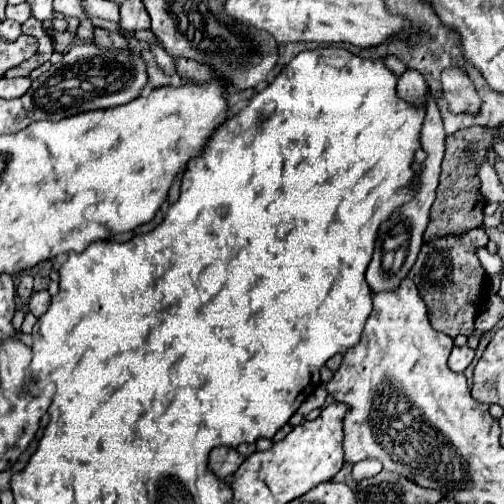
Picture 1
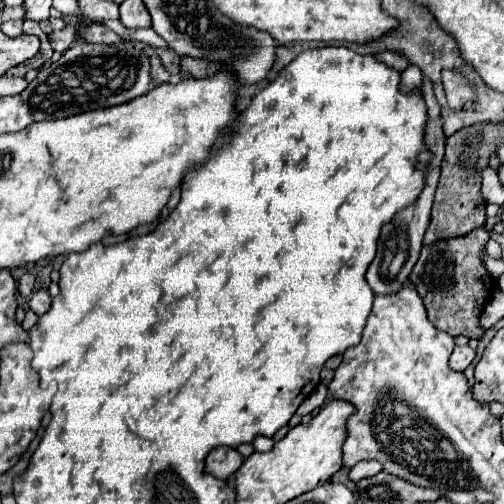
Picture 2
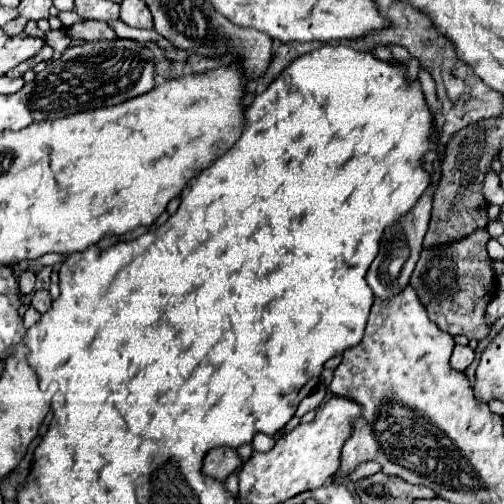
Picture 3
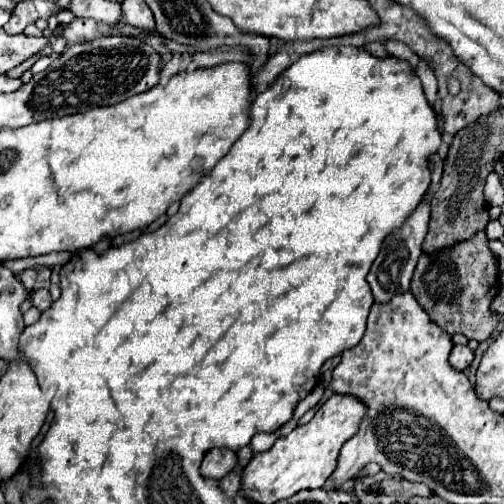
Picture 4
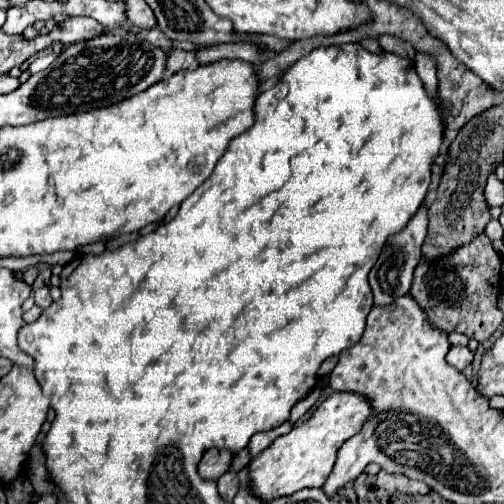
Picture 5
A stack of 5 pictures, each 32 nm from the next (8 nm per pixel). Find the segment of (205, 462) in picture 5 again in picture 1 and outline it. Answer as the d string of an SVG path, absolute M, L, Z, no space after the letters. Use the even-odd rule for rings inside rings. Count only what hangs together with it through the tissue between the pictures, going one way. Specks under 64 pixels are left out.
M228 446L214 448L208 458L210 470L222 480L228 480L240 468L242 462L244 462L244 456L238 454L236 448L228 448Z

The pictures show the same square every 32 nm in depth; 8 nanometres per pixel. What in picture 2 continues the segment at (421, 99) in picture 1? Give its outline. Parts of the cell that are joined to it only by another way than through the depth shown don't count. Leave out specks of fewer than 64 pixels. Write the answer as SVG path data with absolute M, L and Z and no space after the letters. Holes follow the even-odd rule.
M408 64L408 68L402 72L402 88L404 90L410 90L412 86L416 86L416 88L420 88L420 84L422 84L422 72L416 68L416 64Z

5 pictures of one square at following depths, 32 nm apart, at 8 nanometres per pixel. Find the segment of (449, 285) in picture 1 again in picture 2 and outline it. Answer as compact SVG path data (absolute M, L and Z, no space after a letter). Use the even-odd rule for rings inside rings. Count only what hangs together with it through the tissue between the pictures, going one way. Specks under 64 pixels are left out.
M476 228L466 236L424 246L410 274L410 282L416 286L428 310L430 322L438 330L448 332L450 336L462 334L462 336L480 340L486 332L480 326L480 316L494 290L494 278L482 260L488 240L490 240L490 234L486 232L486 228Z

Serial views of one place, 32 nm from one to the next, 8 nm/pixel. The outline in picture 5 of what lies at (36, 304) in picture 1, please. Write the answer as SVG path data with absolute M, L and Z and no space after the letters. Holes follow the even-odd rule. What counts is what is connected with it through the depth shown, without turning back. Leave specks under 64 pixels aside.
M42 286L34 292L34 300L40 308L48 308L52 304L52 298L50 298L50 288L48 286Z

